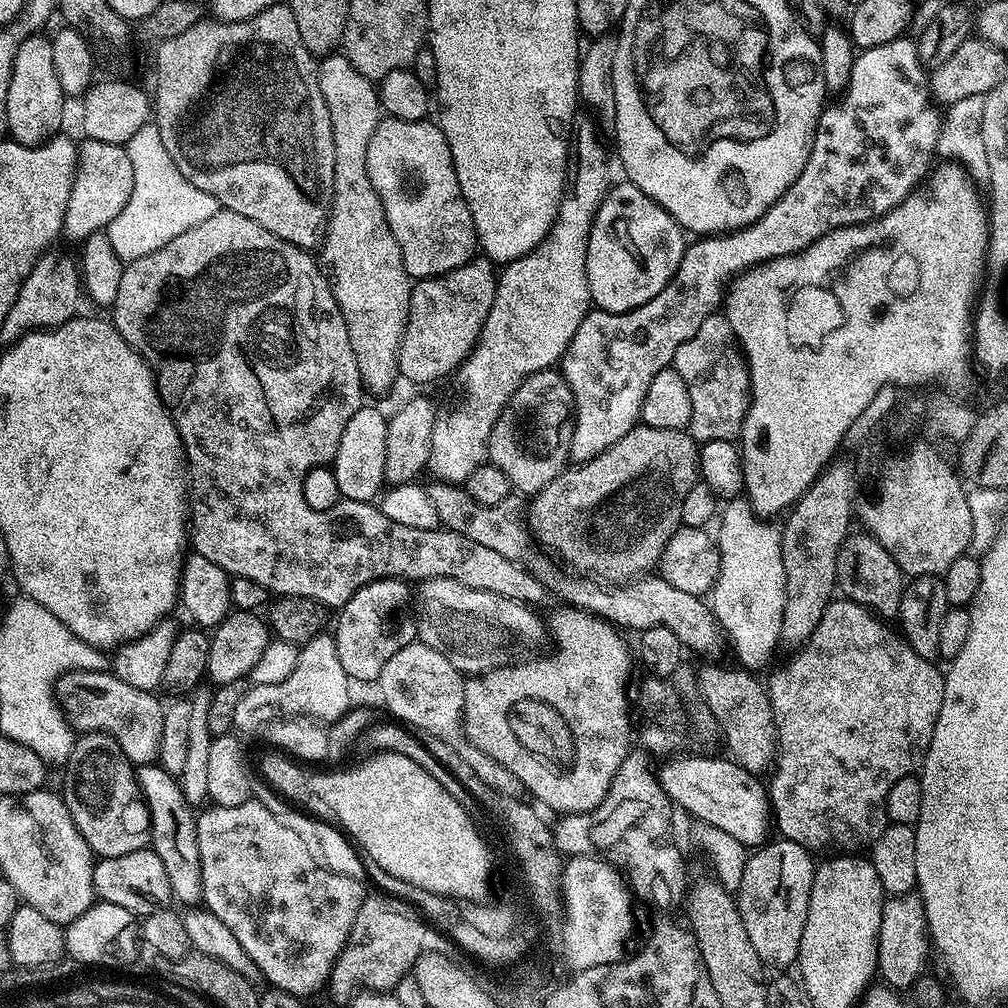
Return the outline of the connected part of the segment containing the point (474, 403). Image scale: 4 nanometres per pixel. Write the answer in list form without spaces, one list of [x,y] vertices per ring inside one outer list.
[[[584,110],[577,111],[572,119],[568,142],[566,187],[564,197],[560,199],[556,221],[552,223],[552,229],[548,231],[546,238],[539,246],[530,250],[522,258],[503,265],[502,271],[496,278],[494,302],[490,306],[490,314],[486,314],[480,339],[454,373],[457,380],[452,388],[453,404],[445,412],[437,411],[426,467],[429,473],[432,471],[433,481],[463,485],[465,478],[477,466],[485,463],[488,438],[492,435],[492,428],[496,425],[496,419],[500,417],[500,410],[504,407],[504,403],[510,399],[517,386],[531,372],[551,369],[555,365],[552,363],[555,360],[557,363],[563,357],[570,338],[574,338],[578,326],[590,311],[586,250],[596,212],[600,209],[600,203],[604,201],[604,196],[610,187],[608,152],[600,141],[601,129],[593,117],[592,120]]]

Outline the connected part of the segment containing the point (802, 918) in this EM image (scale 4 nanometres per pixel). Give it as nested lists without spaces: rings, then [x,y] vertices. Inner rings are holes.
[[[783,838],[774,840],[757,847],[745,859],[742,880],[740,887],[735,889],[734,899],[742,926],[746,926],[746,934],[761,962],[769,969],[788,970],[791,964],[793,967],[797,963],[800,954],[816,864],[813,853],[798,846],[798,842]]]

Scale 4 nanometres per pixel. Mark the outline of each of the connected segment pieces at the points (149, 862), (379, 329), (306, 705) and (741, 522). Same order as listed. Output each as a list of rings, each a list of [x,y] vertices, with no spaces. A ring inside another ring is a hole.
[[[151,847],[134,850],[134,854],[122,854],[118,858],[97,859],[93,863],[92,873],[96,896],[103,903],[130,910],[137,918],[154,914],[154,910],[162,910],[173,903],[166,866],[162,866],[162,858],[158,858]]]
[[[329,54],[319,61],[318,75],[320,78],[320,89],[322,90],[322,98],[326,102],[326,110],[330,114],[330,126],[334,134],[334,186],[332,187],[332,202],[330,205],[330,215],[326,220],[326,227],[322,232],[322,243],[319,245],[318,255],[319,263],[322,265],[323,271],[328,278],[328,284],[332,288],[334,298],[338,302],[338,306],[344,315],[346,322],[346,330],[350,334],[350,346],[354,346],[354,362],[358,362],[358,374],[360,375],[361,385],[365,389],[368,388],[374,395],[380,396],[383,392],[388,392],[392,388],[392,383],[398,380],[400,370],[400,343],[404,337],[404,327],[408,321],[408,311],[410,310],[410,298],[412,297],[412,289],[414,287],[413,277],[409,276],[402,262],[402,250],[398,246],[398,242],[394,238],[394,234],[390,230],[390,226],[384,217],[382,204],[378,198],[376,191],[370,186],[370,180],[366,174],[366,146],[370,144],[370,138],[374,138],[374,130],[380,125],[382,119],[382,109],[380,107],[380,97],[377,89],[374,87],[373,81],[367,80],[362,74],[358,74],[358,70],[354,70],[352,63],[348,61],[348,57],[343,54]]]
[[[321,634],[299,649],[297,665],[294,666],[294,670],[291,671],[290,676],[284,682],[278,682],[277,685],[253,683],[245,691],[242,702],[238,702],[238,707],[234,709],[234,725],[244,732],[256,732],[260,727],[263,729],[270,725],[273,720],[287,717],[311,717],[325,725],[332,725],[350,708],[348,687],[350,687],[350,681],[346,670],[342,670],[342,662],[338,662],[335,639],[331,635]]]
[[[732,498],[719,517],[720,573],[710,593],[710,607],[723,635],[732,639],[739,667],[764,668],[778,649],[784,609],[784,563],[781,529],[761,518],[744,498]],[[712,599],[712,600],[711,600]]]

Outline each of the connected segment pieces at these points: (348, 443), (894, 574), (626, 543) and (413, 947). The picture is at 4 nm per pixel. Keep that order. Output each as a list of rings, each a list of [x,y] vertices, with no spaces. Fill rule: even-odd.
[[[361,406],[354,418],[346,422],[346,430],[342,430],[342,440],[338,442],[336,458],[330,465],[334,478],[338,478],[338,490],[345,501],[357,500],[364,504],[367,500],[375,501],[381,495],[387,429],[388,416],[368,406]]]
[[[859,531],[845,536],[844,543],[836,549],[836,587],[854,603],[862,604],[885,617],[895,617],[900,611],[905,573],[901,572],[896,559],[875,538],[869,536],[867,531]]]
[[[641,422],[630,430],[630,434],[622,434],[622,438],[602,454],[565,467],[554,482],[533,495],[530,530],[539,543],[541,540],[556,548],[565,565],[573,564],[568,566],[581,573],[595,574],[600,578],[639,577],[659,565],[666,542],[670,542],[677,528],[681,527],[682,498],[686,498],[690,486],[698,483],[699,471],[698,444],[687,431],[658,430]]]
[[[365,899],[362,910],[358,910],[358,918],[354,918],[354,926],[350,926],[350,938],[328,978],[327,991],[332,991],[333,998],[340,1004],[347,1005],[361,990],[372,994],[391,993],[399,980],[415,969],[416,960],[425,951],[425,925],[415,915],[380,900]]]

